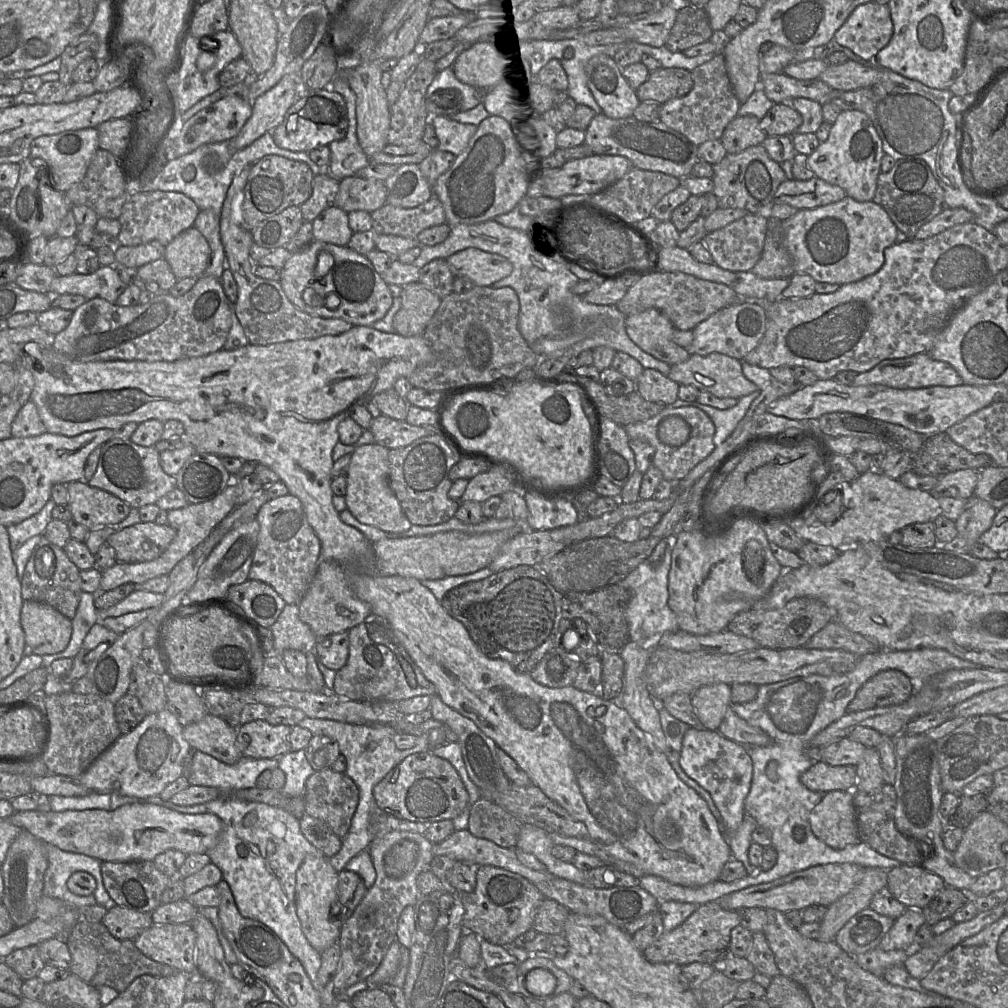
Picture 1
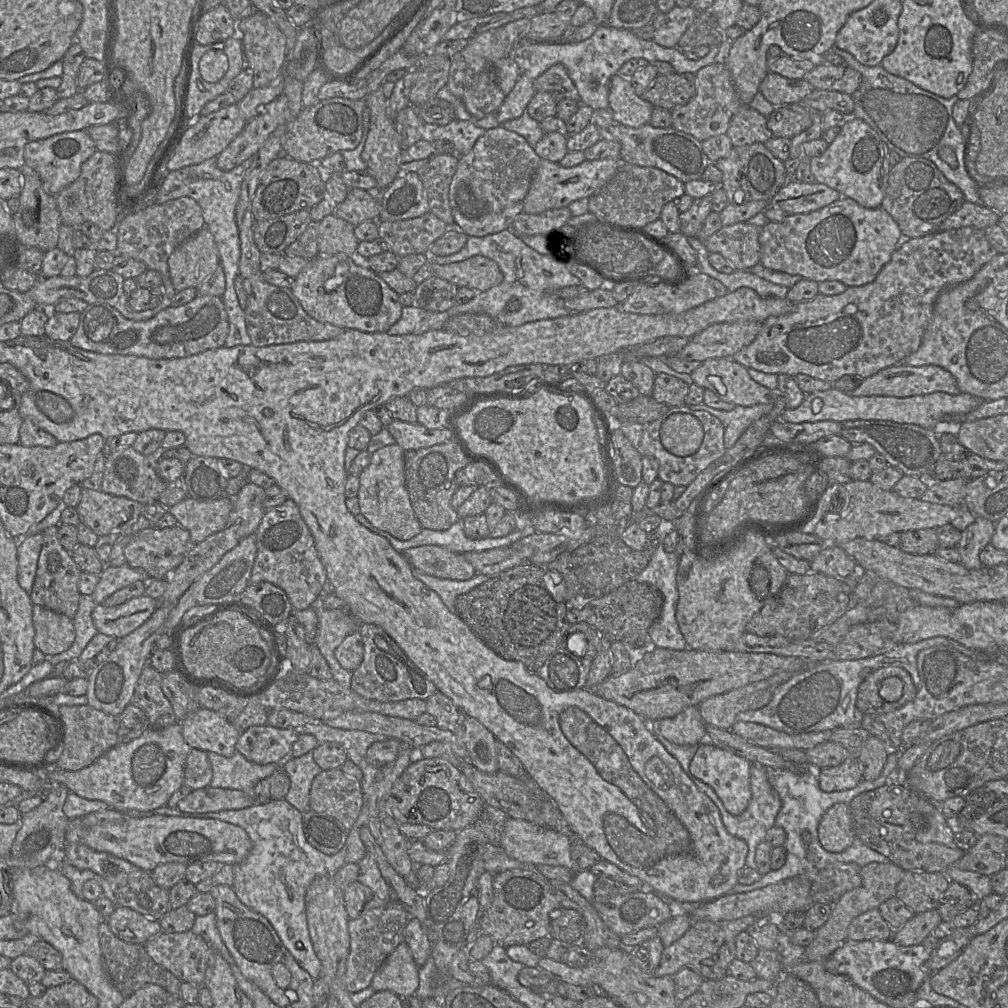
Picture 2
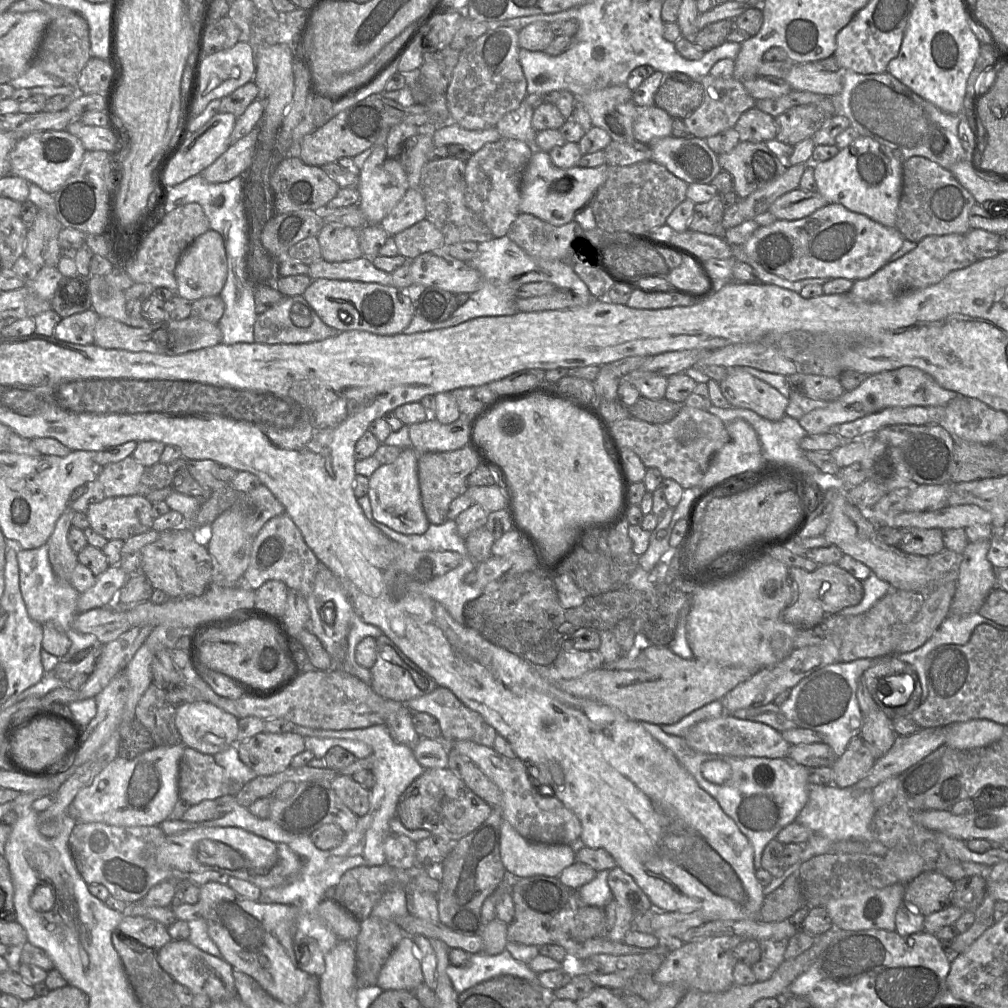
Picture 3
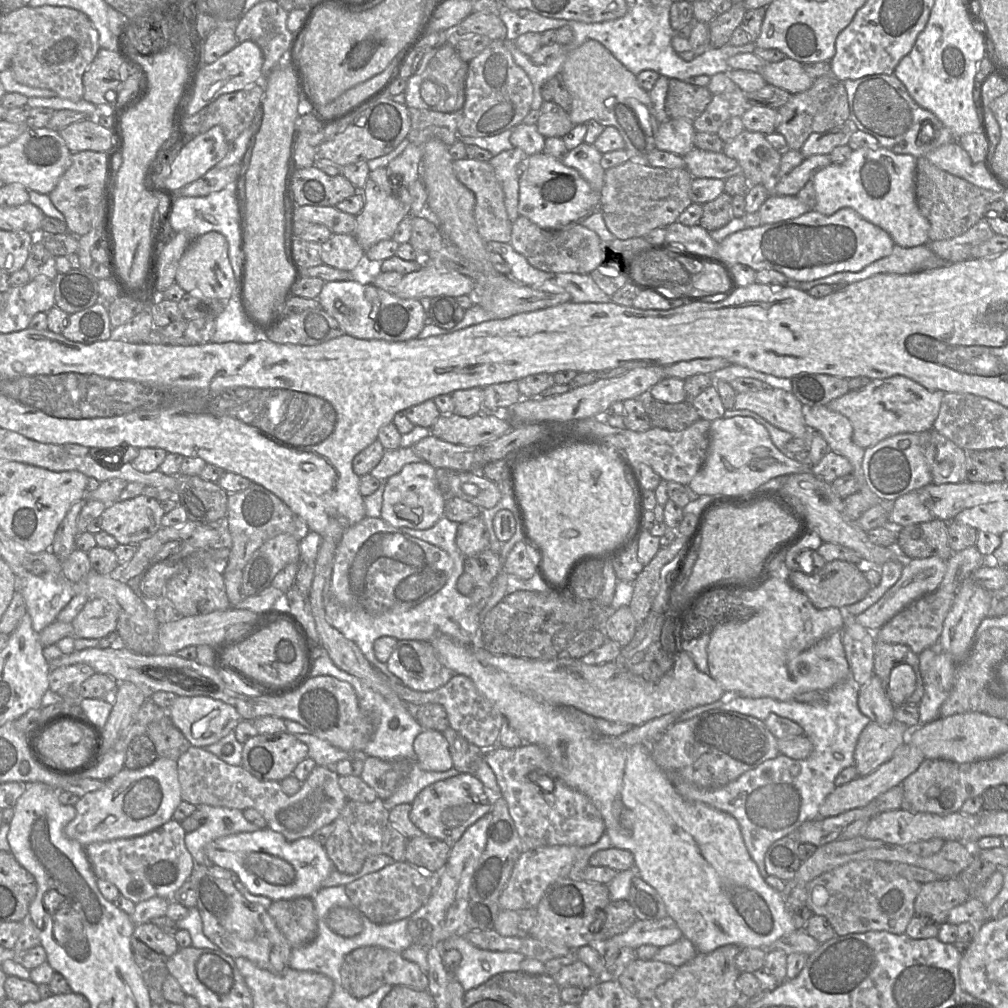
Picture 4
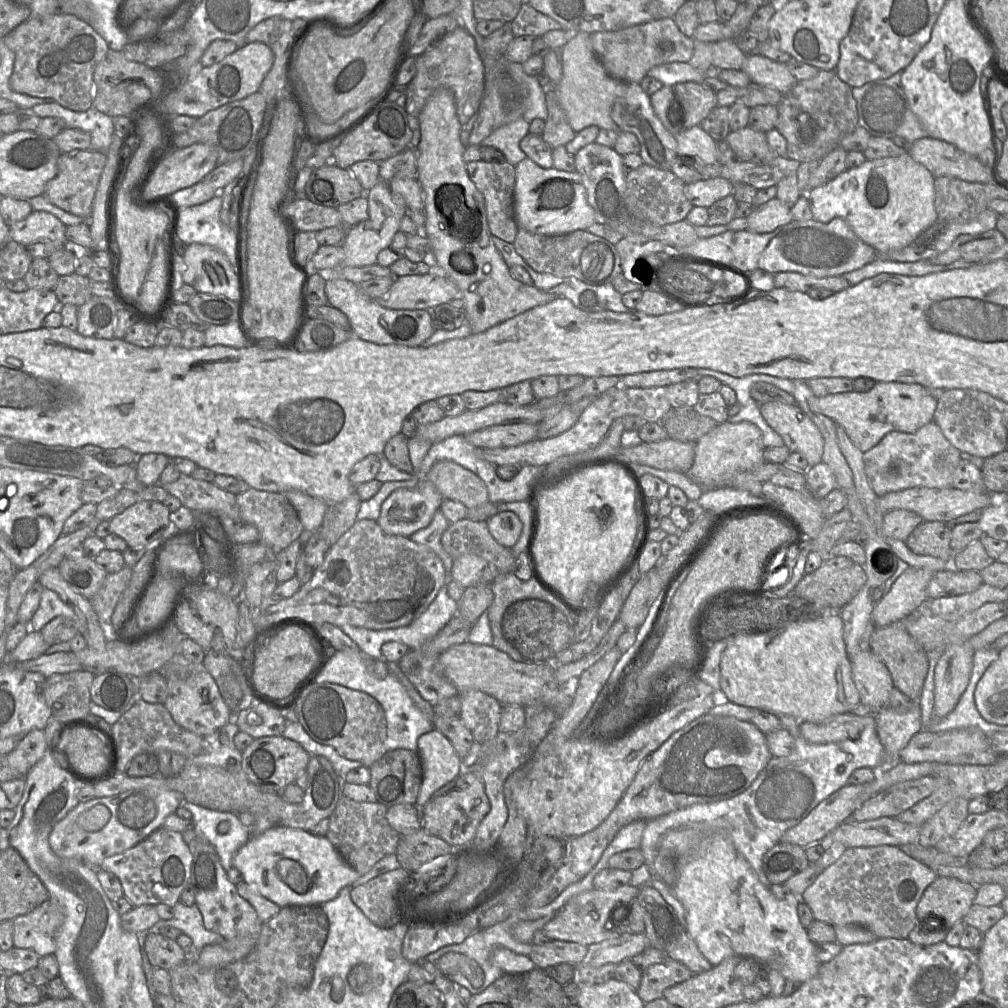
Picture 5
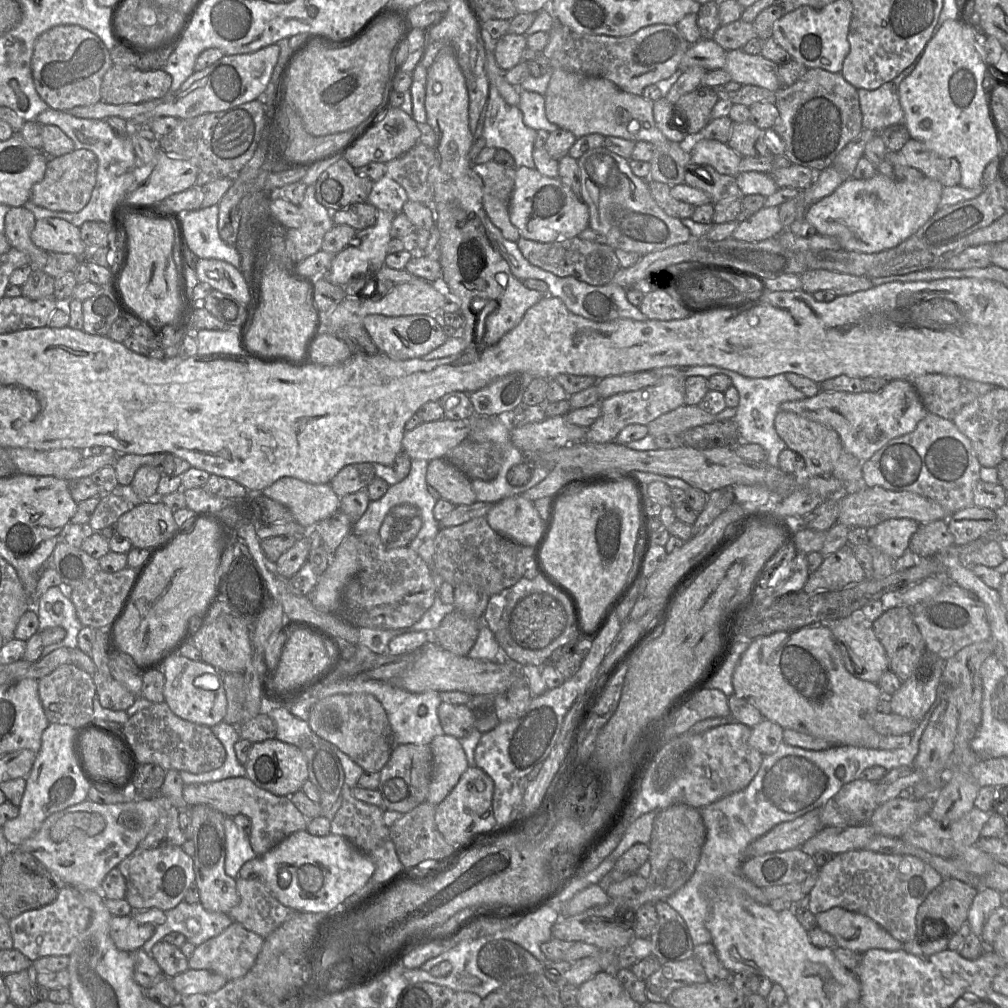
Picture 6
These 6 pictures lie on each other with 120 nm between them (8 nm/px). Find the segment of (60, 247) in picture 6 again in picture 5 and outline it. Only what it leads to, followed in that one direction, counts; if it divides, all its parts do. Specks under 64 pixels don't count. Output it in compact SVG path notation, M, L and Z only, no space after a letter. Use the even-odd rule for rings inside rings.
M33 210L26 218L9 225L9 240L25 246L37 241L52 241L70 245L65 235L66 226L53 214L46 211Z

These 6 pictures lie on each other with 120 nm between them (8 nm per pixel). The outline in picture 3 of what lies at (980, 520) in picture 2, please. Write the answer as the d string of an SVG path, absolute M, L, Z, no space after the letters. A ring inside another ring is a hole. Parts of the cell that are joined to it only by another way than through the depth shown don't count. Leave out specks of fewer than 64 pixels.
M990 540L969 542L957 567L957 588L951 615L977 613L996 587L996 569L987 559Z

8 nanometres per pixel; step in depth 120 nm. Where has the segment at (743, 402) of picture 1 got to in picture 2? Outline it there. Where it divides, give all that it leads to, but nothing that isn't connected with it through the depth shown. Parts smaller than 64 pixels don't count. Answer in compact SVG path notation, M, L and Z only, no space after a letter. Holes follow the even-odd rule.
M702 403L687 405L692 410L704 410L717 417L724 427L724 445L726 449L734 446L742 433L757 419L769 414L773 403L758 404L754 406L737 405L731 411L722 411Z

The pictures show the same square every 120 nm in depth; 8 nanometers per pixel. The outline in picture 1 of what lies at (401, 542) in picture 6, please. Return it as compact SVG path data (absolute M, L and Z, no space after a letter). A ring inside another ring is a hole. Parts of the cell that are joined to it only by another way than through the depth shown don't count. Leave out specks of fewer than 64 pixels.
M376 443L358 445L351 454L346 473L347 489L344 495L346 509L363 524L384 532L403 533L411 526L400 503L388 484L388 448Z

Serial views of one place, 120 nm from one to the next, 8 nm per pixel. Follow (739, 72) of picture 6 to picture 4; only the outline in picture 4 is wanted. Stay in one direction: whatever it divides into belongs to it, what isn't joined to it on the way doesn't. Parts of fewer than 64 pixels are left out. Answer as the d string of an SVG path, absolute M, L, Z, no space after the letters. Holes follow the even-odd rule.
M788 57L779 62L767 62L760 74L768 85L784 89L791 95L808 90L815 80L805 72L803 64Z

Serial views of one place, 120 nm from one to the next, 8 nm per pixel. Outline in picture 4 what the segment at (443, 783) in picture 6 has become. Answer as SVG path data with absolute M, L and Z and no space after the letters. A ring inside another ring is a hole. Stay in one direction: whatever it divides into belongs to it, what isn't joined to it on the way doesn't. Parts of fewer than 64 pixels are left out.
M423 730L413 743L416 761L425 771L444 772L453 767L448 742L442 732Z

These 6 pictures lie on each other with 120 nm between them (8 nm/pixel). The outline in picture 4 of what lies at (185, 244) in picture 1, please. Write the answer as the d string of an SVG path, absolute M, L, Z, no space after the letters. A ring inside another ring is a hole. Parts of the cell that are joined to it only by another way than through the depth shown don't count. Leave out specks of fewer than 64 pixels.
M211 231L193 240L178 263L175 282L187 293L228 300L237 289L237 281L229 260L226 238L219 232Z

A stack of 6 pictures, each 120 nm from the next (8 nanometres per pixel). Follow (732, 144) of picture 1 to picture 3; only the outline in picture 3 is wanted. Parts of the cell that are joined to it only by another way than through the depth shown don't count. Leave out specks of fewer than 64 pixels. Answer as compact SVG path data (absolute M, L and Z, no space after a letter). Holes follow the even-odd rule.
M755 106L740 116L734 129L739 133L740 141L753 143L766 143L769 140L775 139L777 135L775 117Z

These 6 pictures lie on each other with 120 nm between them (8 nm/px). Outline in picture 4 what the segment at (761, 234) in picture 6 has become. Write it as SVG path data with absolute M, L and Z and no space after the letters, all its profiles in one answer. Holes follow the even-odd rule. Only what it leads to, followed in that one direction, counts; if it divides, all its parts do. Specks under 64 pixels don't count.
M770 195L758 210L761 224L774 224L795 219L809 208L796 196Z

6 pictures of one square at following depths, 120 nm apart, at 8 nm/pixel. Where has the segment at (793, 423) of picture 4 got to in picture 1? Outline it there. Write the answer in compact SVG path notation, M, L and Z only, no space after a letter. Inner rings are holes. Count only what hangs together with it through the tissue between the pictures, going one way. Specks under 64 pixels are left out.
M717 352L704 356L691 354L685 362L672 365L668 377L679 385L693 385L700 391L708 391L719 398L740 399L760 390L745 377L740 360Z

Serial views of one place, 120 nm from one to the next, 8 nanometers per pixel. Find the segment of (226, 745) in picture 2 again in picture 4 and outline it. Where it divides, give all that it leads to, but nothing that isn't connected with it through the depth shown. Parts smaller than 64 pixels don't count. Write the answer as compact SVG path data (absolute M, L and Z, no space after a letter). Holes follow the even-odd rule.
M202 695L177 696L169 710L173 724L180 730L191 746L199 748L217 743L233 731L242 720L237 710L231 705Z

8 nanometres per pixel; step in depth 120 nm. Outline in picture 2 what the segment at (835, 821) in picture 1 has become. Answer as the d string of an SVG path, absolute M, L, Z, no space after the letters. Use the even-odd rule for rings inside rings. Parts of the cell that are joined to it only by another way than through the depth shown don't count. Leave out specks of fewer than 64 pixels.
M837 803L830 807L820 820L818 836L829 852L841 853L847 849L856 837L850 805Z

